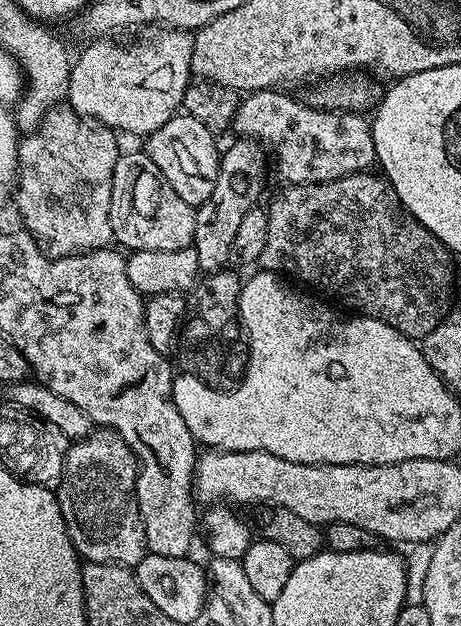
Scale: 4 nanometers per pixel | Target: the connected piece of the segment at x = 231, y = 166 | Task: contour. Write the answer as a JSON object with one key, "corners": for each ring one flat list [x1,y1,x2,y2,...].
{"corners":[[237,139,237,142,229,150,220,154,217,163,217,178,215,179,215,191,207,195,203,204,196,206,195,235,191,248,199,255,199,267,206,274,216,273,218,269,224,269,231,261,231,242,239,231,239,223,243,215,251,211,258,204,257,196,261,193,261,184,265,181,265,161,267,165,267,153,256,140]]}

